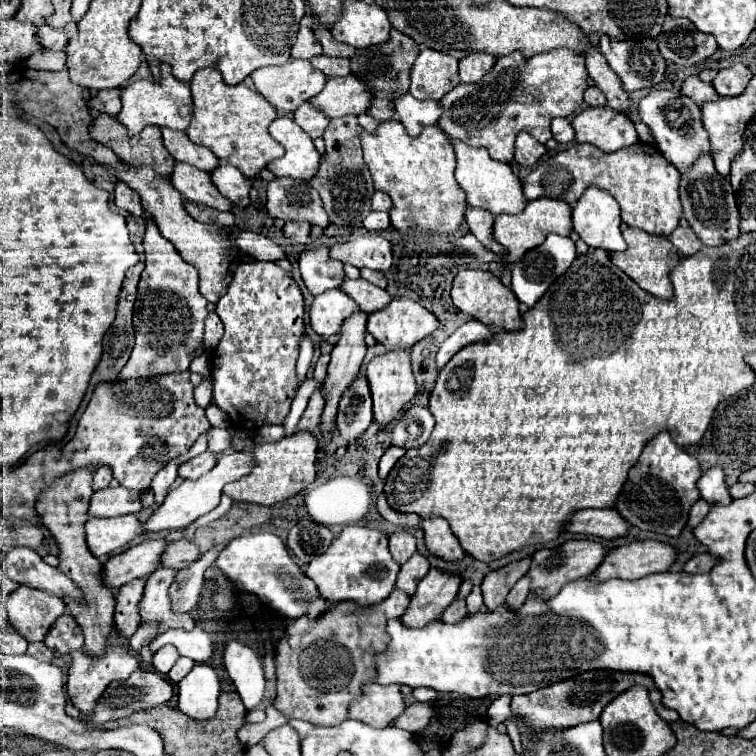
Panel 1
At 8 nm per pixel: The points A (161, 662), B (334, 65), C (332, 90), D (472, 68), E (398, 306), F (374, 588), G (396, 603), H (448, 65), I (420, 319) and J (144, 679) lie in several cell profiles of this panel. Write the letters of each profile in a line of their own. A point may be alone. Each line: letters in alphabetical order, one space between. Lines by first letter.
A
B
C
D
E I
F
G
H
J

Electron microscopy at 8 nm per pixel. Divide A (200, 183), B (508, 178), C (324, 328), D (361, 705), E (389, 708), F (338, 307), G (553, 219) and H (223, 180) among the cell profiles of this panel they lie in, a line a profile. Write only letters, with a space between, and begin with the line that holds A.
A
B
C F
D E
G
H

